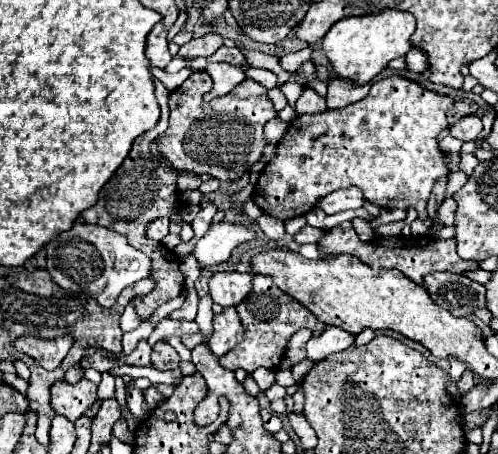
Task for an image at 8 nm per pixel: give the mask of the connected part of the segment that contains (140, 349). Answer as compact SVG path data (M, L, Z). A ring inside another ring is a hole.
M141 341L131 355L123 357L123 363L127 363L127 365L151 365L151 345L147 341Z

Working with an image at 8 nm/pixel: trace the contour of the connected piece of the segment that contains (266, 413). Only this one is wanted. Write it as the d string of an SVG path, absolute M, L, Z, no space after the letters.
M261 409L261 417L263 417L263 427L267 431L271 431L271 433L277 433L283 427L281 419L273 411L269 411L269 409Z

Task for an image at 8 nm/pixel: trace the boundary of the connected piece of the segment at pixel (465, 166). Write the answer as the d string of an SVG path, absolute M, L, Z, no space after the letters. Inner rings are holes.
M473 153L461 155L461 171L463 171L465 175L471 175L479 163L481 163L481 161L479 161L479 159L477 159Z

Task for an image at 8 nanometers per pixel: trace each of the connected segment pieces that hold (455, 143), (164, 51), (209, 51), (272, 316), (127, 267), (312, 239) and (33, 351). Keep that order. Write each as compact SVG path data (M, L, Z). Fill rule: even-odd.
M447 135L445 139L439 141L439 147L441 147L443 151L449 151L449 153L459 153L459 151L461 151L461 145L463 145L463 141L459 141L459 139L451 137L451 135Z
M161 23L153 27L153 31L147 35L147 49L145 55L155 67L165 67L173 57L169 53L169 43L167 43L167 31L163 29Z
M219 33L203 35L203 39L191 39L179 49L179 57L209 57L223 45L223 37Z
M269 275L253 277L253 289L237 305L237 313L245 327L245 341L239 343L235 349L231 349L231 355L225 355L219 359L219 363L231 371L245 369L245 371L253 373L257 367L277 369L291 335L301 327L309 327L309 329L317 327L315 315L311 315L311 311L307 311L307 307L303 307L299 301L291 299L279 287L275 287L275 283Z
M75 223L69 231L59 233L45 245L47 251L47 271L51 273L53 281L69 291L87 293L99 301L103 307L115 305L119 293L145 279L149 275L151 263L145 253L137 251L127 243L127 237L107 231L99 225Z
M305 225L305 227L295 235L295 241L299 241L299 243L319 243L325 235L327 235L325 229L313 229L313 227Z
M21 337L21 339L15 341L17 351L33 357L47 371L59 367L59 363L65 359L71 345L73 345L71 337L57 337L57 339Z

